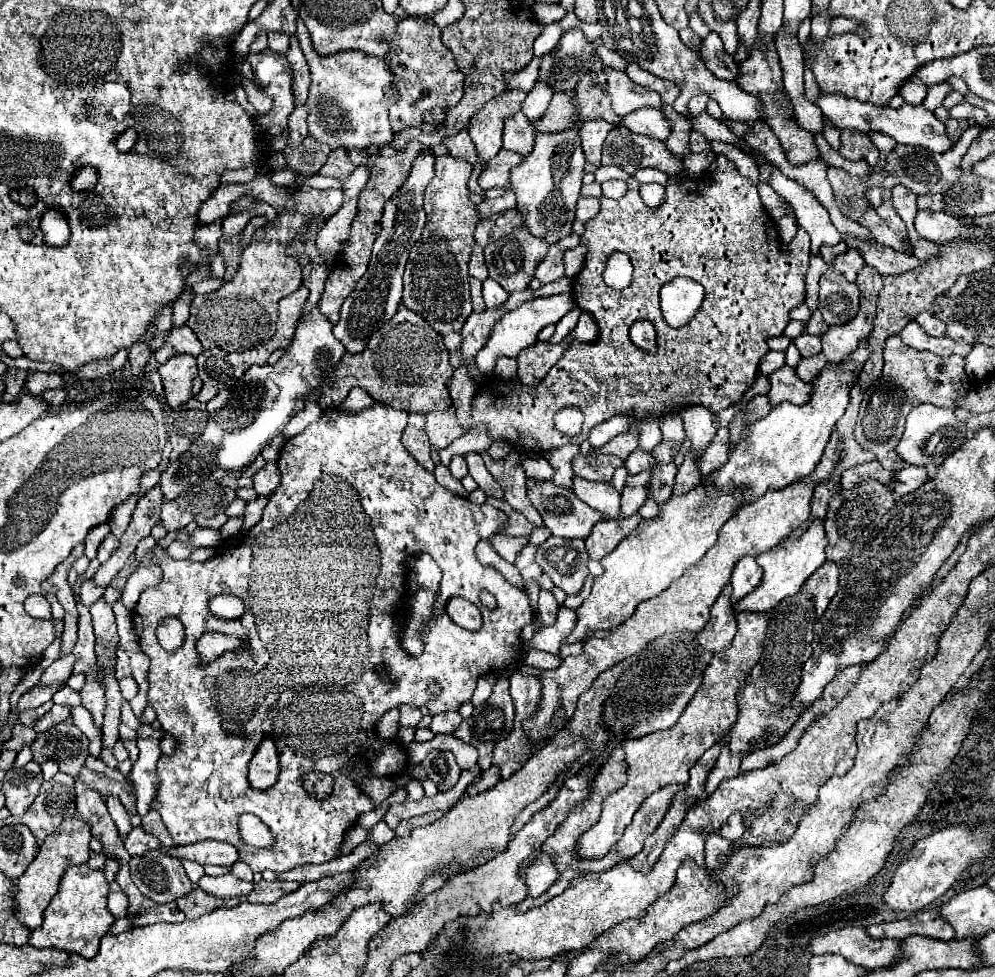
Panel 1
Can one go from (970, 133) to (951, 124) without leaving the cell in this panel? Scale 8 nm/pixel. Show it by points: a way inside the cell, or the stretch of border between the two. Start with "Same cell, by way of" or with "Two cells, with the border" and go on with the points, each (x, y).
Two cells, with the border (955, 144), (958, 142), (960, 137), (962, 137), (964, 131), (966, 131), (966, 129), (968, 129), (971, 126)

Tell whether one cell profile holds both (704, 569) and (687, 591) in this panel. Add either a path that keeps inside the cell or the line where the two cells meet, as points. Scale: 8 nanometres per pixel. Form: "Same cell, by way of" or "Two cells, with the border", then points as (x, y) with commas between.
Same cell, by way of (688, 588)

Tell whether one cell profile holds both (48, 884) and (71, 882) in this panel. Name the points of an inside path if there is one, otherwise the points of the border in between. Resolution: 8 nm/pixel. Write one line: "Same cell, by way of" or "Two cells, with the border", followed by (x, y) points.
Two cells, with the border (31, 930), (43, 925), (44, 911), (50, 904), (52, 897), (58, 892), (60, 879), (62, 879), (66, 869), (75, 864), (87, 863)

